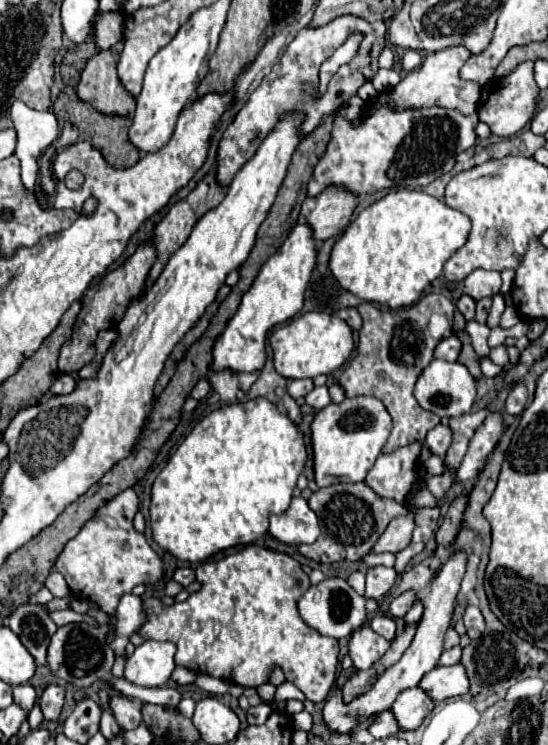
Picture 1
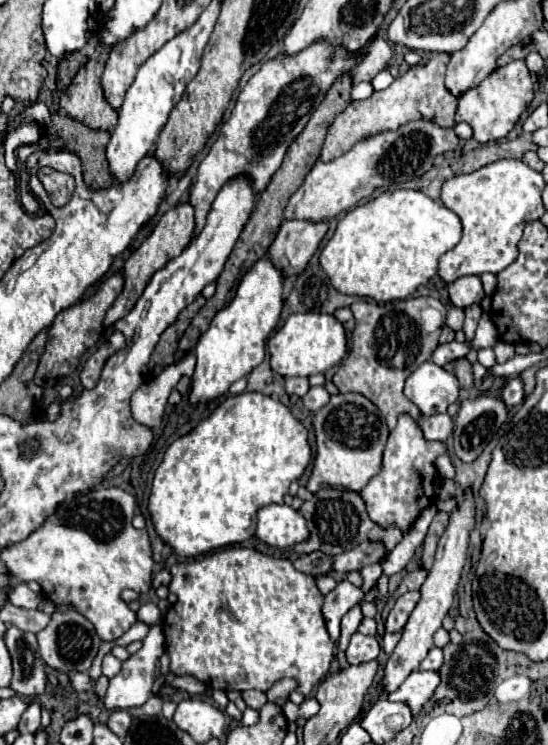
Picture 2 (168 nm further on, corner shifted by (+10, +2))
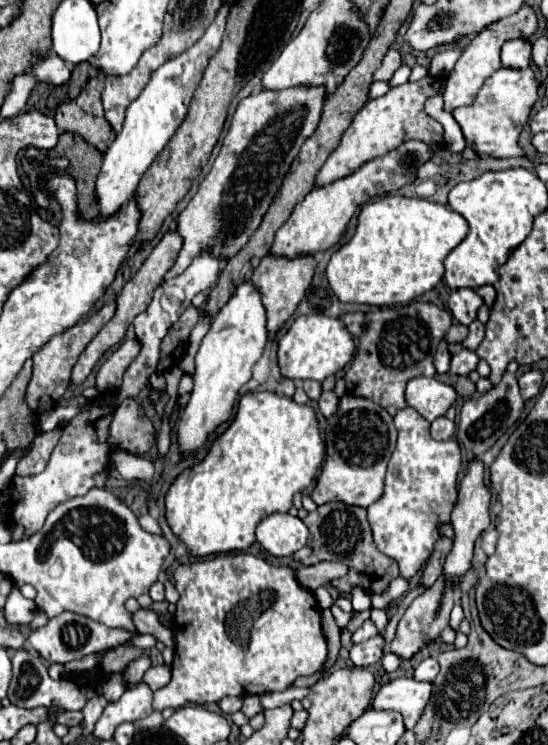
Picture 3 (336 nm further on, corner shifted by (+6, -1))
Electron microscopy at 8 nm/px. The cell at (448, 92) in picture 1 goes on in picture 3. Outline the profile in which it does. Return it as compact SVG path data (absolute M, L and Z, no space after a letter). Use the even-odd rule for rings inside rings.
M427 75L425 79L421 79L417 83L399 85L399 87L393 87L383 97L369 99L365 103L365 107L355 115L349 129L343 133L339 147L329 155L329 159L321 167L315 187L319 189L325 185L331 185L333 181L347 177L349 173L355 173L361 165L365 165L365 161L371 161L373 157L383 157L385 153L397 149L397 145L411 141L411 139L425 141L425 145L429 145L433 149L433 153L441 151L445 147L443 127L435 119L431 119L423 109L425 99L435 95L437 91L439 91L439 81Z

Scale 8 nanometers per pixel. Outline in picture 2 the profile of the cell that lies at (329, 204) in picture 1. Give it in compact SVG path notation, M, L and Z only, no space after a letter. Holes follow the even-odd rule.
M283 220L277 238L269 248L271 262L279 266L285 272L285 276L303 272L327 230L327 220Z

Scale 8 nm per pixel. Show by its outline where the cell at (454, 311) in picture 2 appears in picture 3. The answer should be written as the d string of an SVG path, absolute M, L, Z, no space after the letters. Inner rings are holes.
M455 323L455 325L449 329L449 333L447 333L445 339L447 339L447 343L461 343L465 337L467 337L467 327Z

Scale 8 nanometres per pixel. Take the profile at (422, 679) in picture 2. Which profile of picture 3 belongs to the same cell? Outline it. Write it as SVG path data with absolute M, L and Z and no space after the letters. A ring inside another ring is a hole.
M397 677L377 691L371 707L377 711L383 709L399 711L403 715L405 729L413 729L429 697L431 697L431 683L417 681L411 677Z

